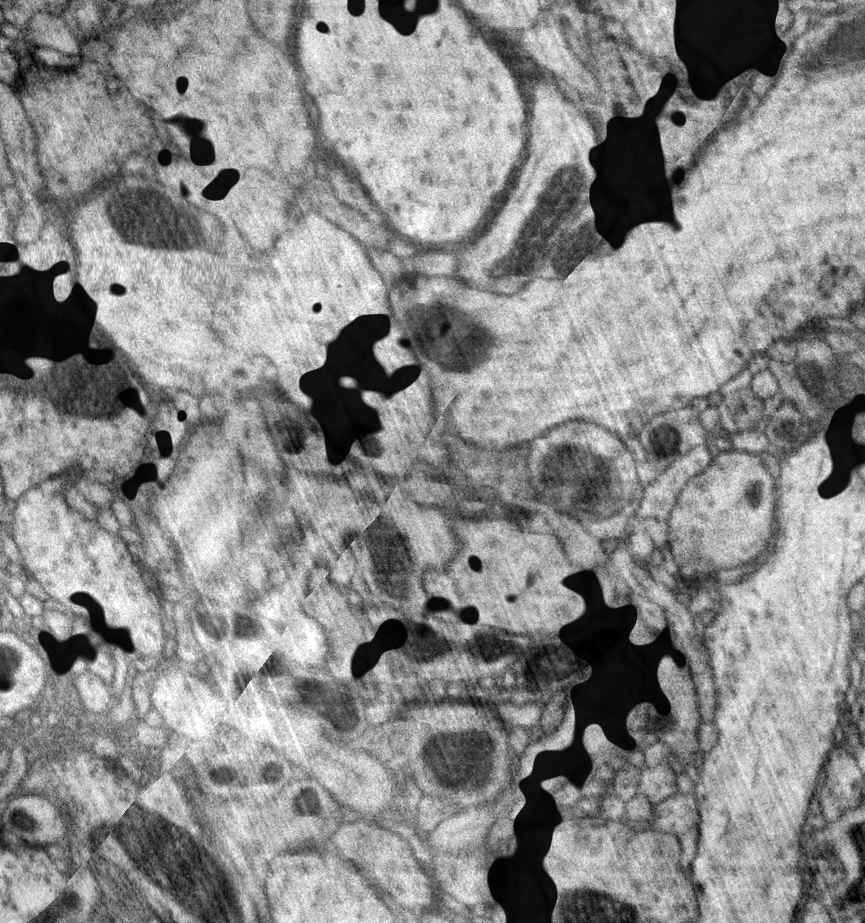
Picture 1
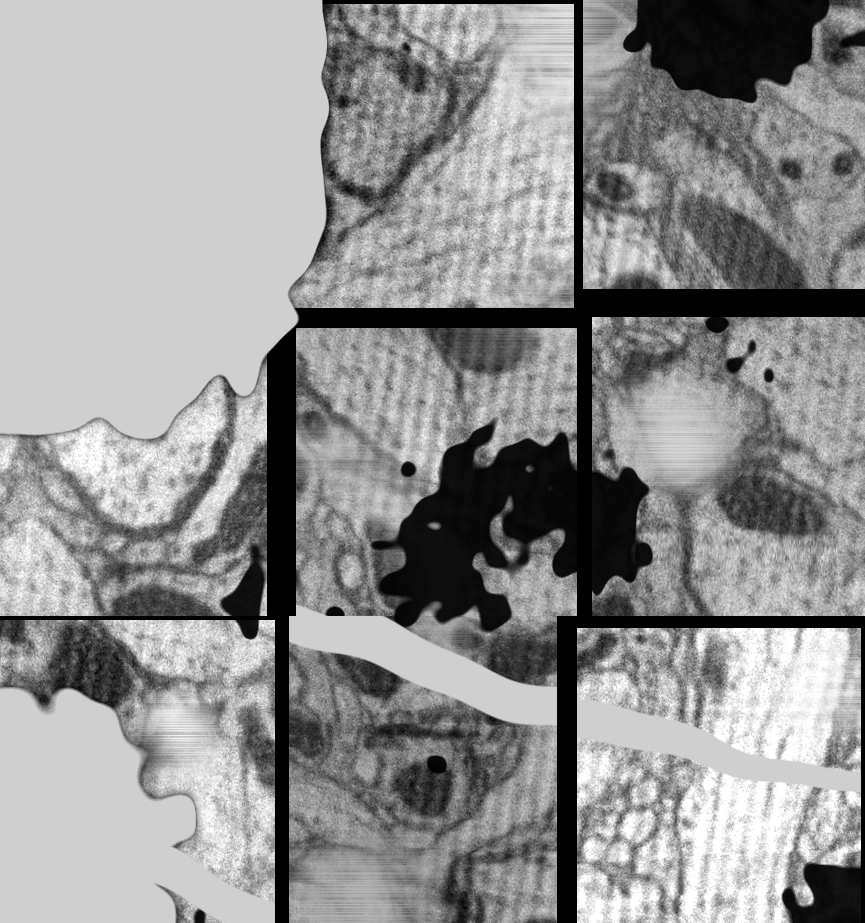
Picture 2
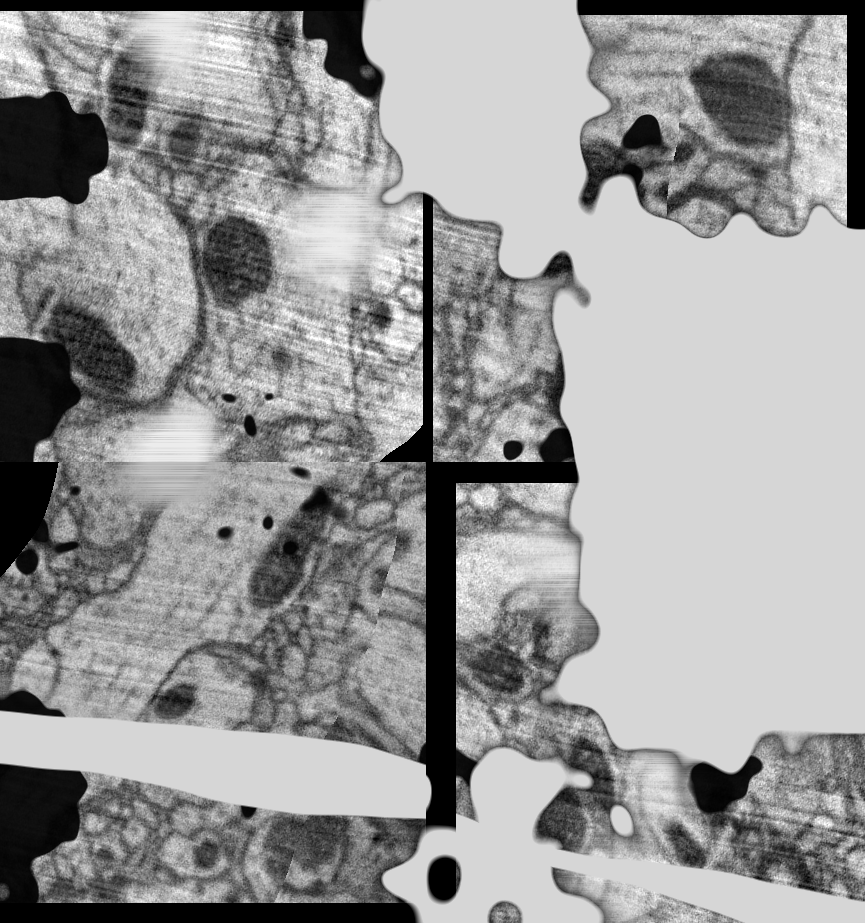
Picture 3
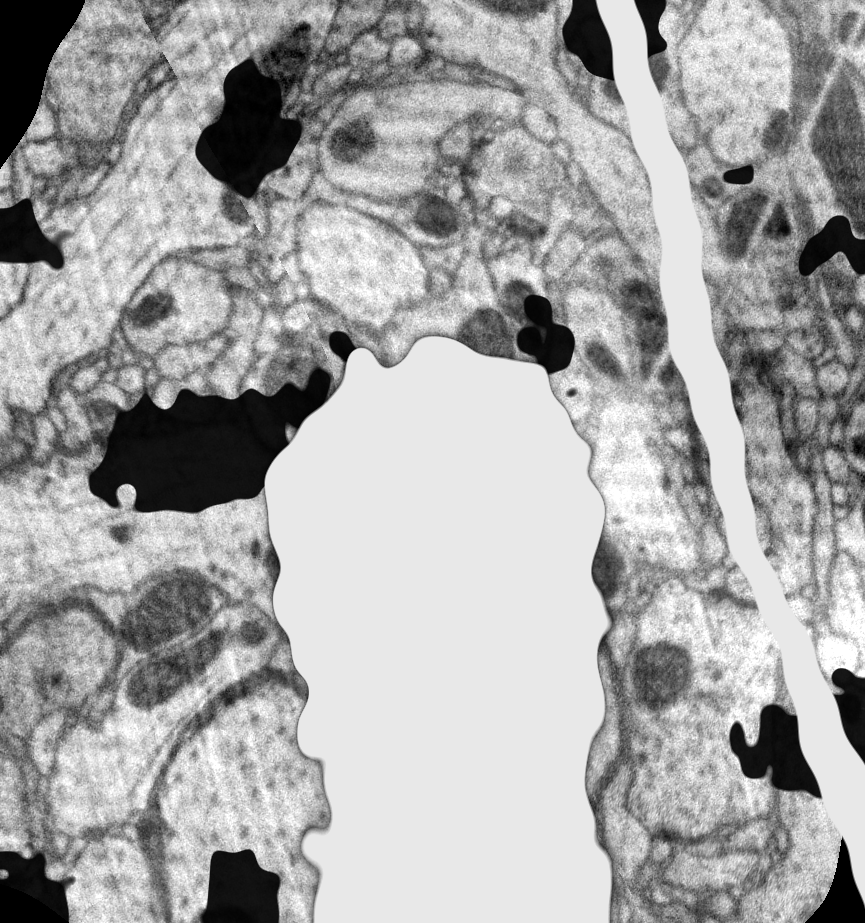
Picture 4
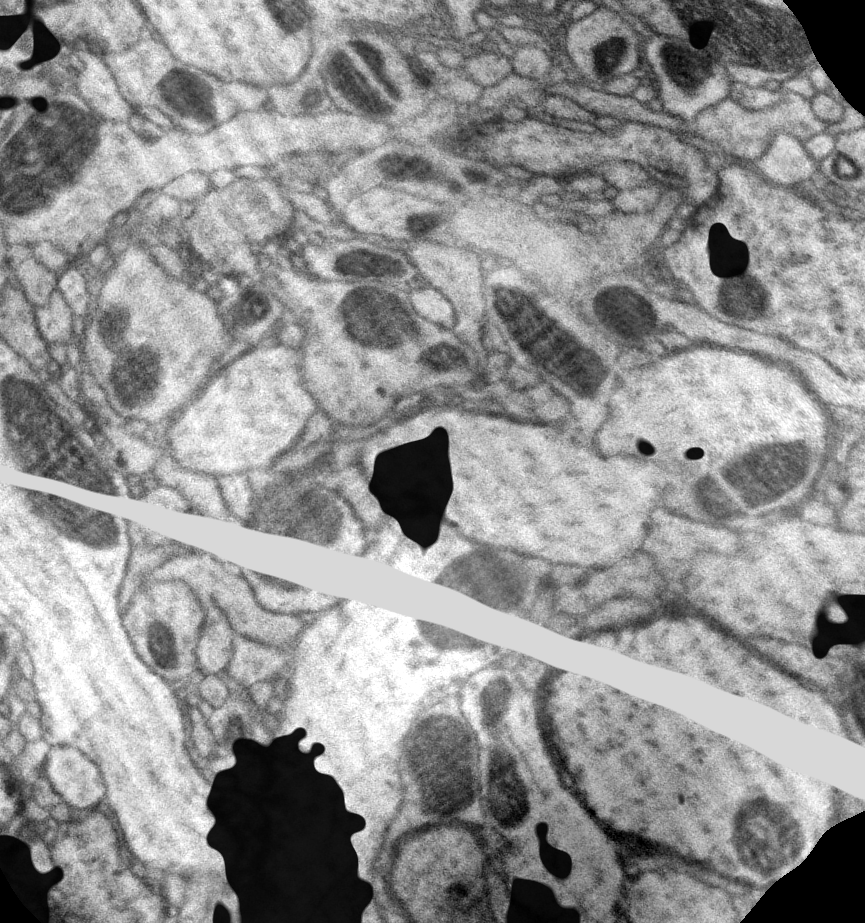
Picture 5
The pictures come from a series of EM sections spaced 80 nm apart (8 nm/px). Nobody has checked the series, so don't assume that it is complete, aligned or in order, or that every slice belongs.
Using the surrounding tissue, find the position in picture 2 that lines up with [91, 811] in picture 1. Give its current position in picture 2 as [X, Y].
[679, 178]

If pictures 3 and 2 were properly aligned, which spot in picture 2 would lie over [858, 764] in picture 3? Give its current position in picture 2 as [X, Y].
[734, 153]

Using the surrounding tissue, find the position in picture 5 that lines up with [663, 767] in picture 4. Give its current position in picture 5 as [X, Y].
[830, 333]

